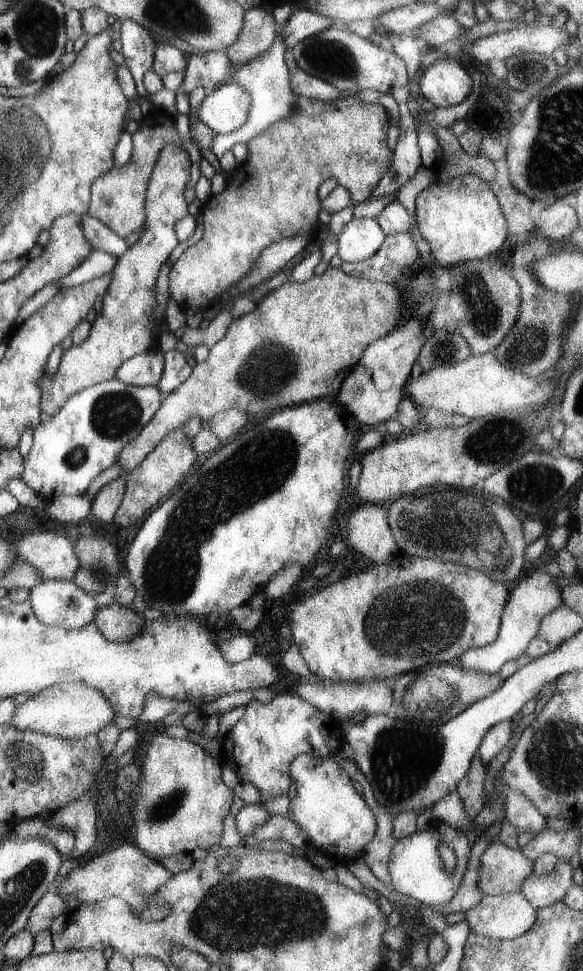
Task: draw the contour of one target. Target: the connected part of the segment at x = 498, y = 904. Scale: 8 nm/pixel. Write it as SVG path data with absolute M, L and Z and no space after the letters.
M521 891L484 898L465 912L470 933L494 940L512 940L535 923L537 910Z

